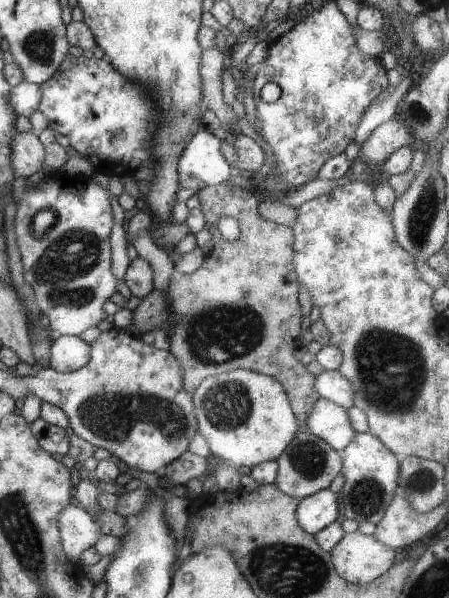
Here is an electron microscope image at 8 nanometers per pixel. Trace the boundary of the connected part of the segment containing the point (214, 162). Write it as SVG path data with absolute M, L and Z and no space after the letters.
M205 127L192 137L178 161L181 188L194 192L224 183L233 174L234 169L225 159L220 139Z

